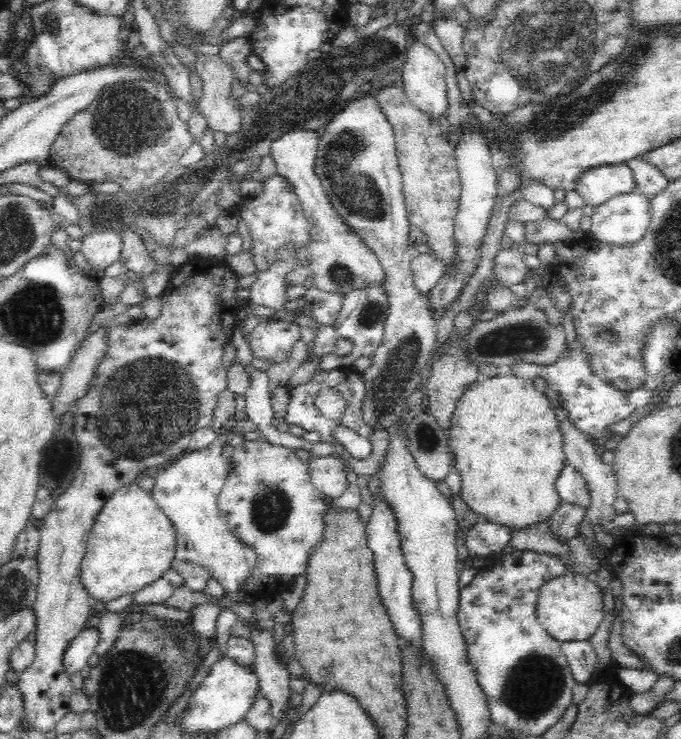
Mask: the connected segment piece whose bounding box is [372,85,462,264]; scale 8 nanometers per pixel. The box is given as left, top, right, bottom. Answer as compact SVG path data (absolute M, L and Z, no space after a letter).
M390 85L374 90L372 95L378 110L393 130L408 225L428 237L427 244L432 247L434 255L446 264L454 250L454 220L462 193L462 179L454 150L445 142L438 118L416 108L402 88Z

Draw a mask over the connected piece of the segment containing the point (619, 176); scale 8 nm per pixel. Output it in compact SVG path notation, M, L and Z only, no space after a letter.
M626 163L600 166L584 172L575 189L593 207L600 207L616 196L637 192L634 171Z

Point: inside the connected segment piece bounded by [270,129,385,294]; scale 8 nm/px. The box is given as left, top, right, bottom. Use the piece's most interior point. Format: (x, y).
(342, 260)

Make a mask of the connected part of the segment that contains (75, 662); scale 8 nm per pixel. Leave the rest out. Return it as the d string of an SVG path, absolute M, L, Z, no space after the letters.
M86 626L76 633L64 654L64 665L69 674L80 672L90 656L95 653L99 640L100 629L96 626Z

